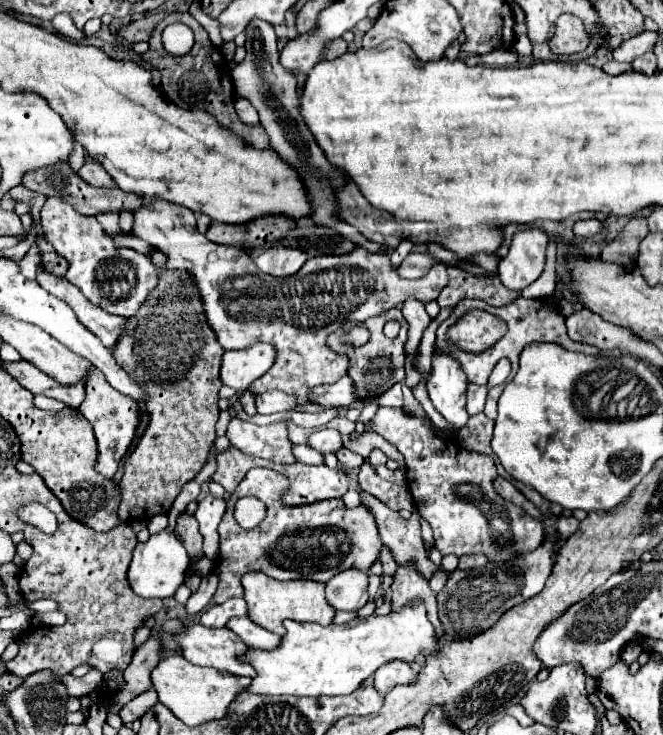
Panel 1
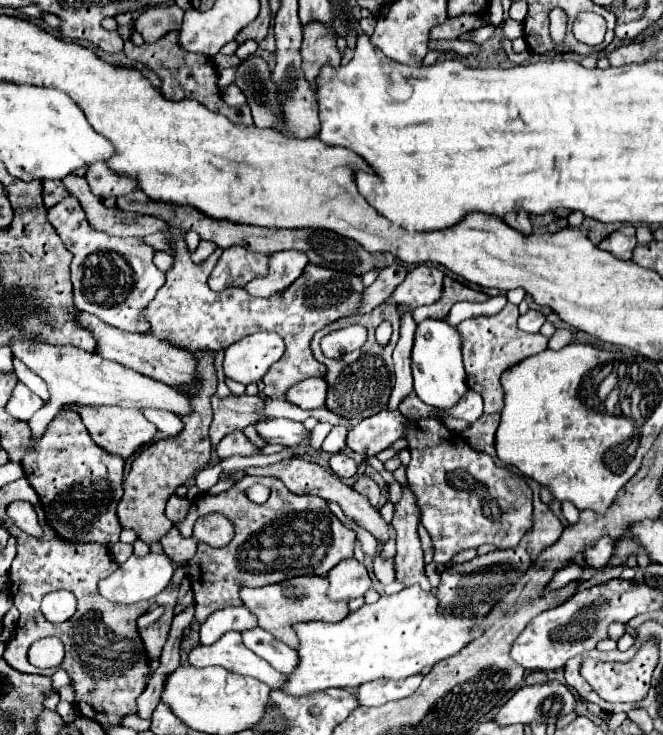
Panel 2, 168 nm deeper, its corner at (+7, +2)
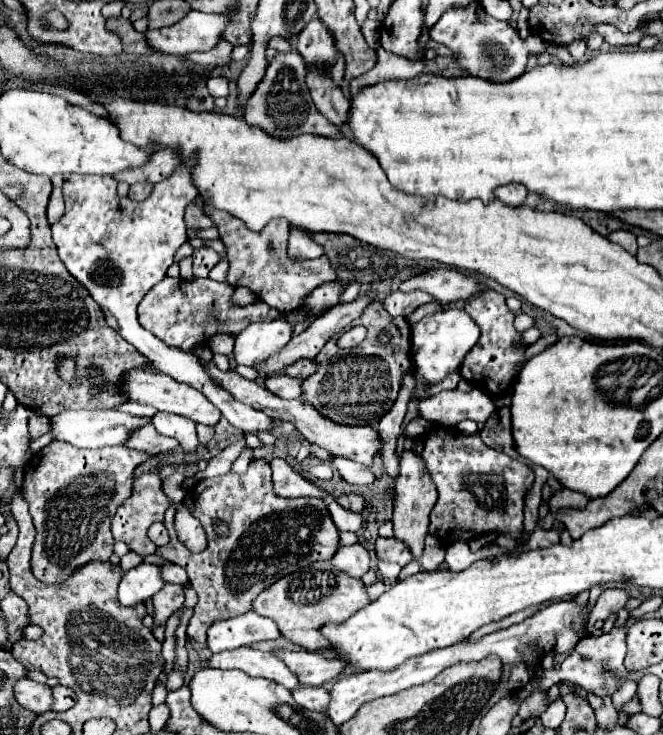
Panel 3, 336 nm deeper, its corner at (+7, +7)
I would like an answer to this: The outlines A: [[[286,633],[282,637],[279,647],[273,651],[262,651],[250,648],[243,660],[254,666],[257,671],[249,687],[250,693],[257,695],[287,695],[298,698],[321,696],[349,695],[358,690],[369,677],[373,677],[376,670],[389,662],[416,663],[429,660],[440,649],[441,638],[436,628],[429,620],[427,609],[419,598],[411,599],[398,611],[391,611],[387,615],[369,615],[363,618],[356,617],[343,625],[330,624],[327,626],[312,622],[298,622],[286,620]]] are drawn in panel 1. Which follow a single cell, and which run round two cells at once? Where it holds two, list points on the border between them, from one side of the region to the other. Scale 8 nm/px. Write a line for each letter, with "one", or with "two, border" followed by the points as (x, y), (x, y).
A: one

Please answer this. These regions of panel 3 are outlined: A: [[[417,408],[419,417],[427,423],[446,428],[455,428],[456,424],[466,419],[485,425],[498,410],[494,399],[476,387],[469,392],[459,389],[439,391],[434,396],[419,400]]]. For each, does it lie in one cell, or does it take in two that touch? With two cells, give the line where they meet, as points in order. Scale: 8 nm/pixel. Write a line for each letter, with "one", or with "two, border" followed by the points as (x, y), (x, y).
A: one

